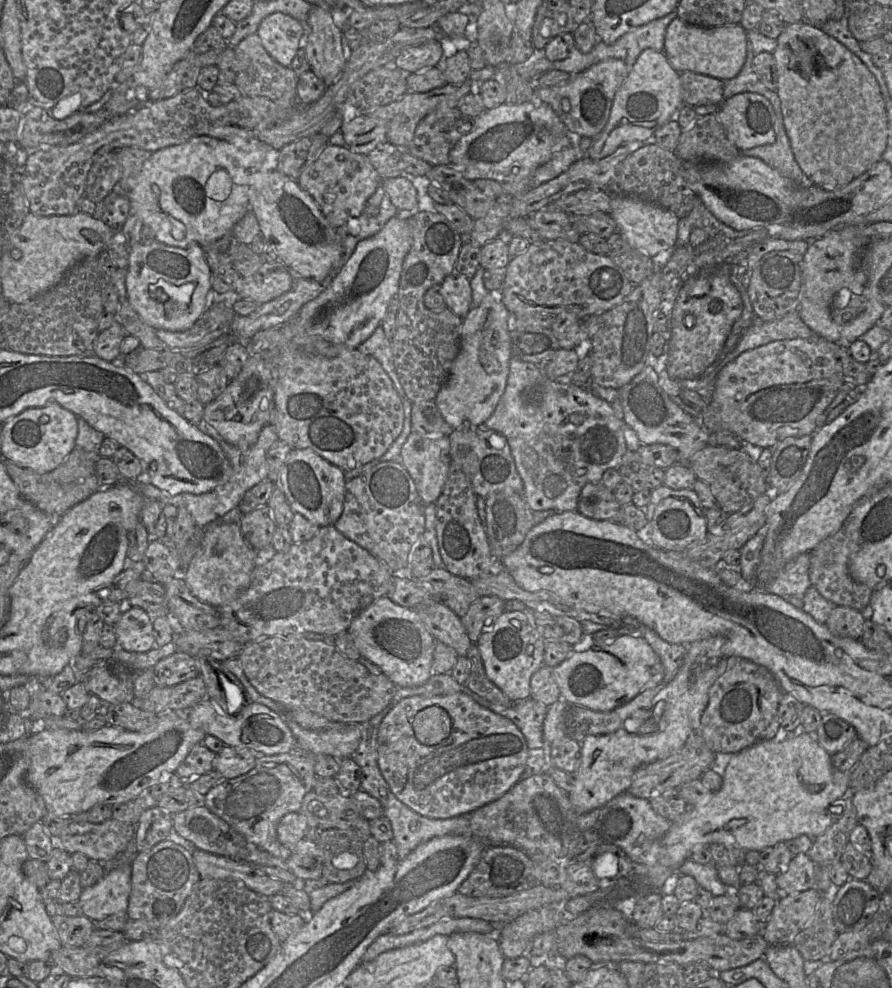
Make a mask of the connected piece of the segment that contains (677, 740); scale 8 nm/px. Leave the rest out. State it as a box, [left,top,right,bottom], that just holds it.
[568,637,725,814]

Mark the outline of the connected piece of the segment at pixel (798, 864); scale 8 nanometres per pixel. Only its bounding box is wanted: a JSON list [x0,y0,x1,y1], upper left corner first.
[777,854,817,894]

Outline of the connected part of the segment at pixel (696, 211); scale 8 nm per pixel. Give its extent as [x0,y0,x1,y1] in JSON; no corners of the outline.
[676,198,742,246]

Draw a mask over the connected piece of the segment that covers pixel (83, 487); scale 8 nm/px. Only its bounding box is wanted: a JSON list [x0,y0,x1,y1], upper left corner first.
[6,447,101,518]

